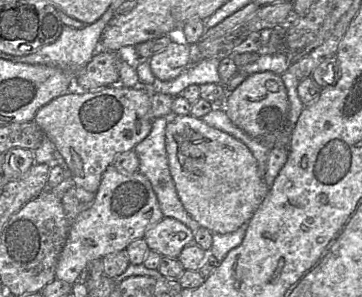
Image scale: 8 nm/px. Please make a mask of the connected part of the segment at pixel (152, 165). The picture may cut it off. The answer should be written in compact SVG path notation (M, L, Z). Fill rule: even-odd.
M154 119L149 134L133 150L139 159L138 171L150 181L163 216L179 220L194 234L200 225L185 210L169 171L165 144L168 119Z

